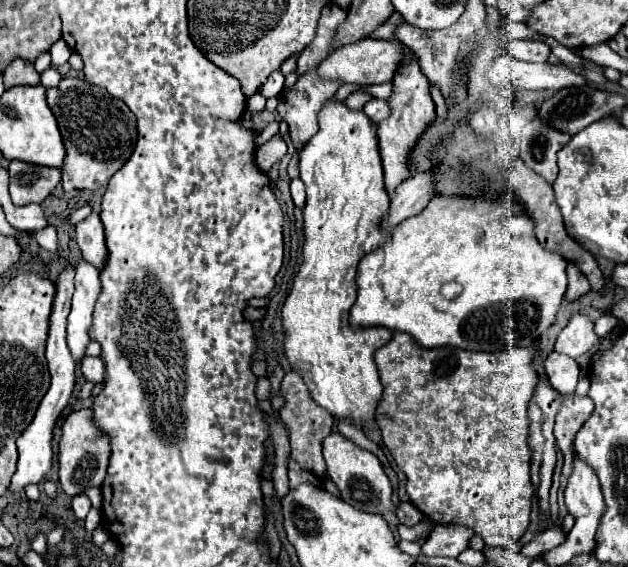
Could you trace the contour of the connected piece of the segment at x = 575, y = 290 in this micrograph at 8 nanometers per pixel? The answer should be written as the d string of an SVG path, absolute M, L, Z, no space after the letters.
M575 264L567 266L567 276L569 276L569 286L565 292L565 300L573 302L573 300L577 300L589 292L589 282Z

